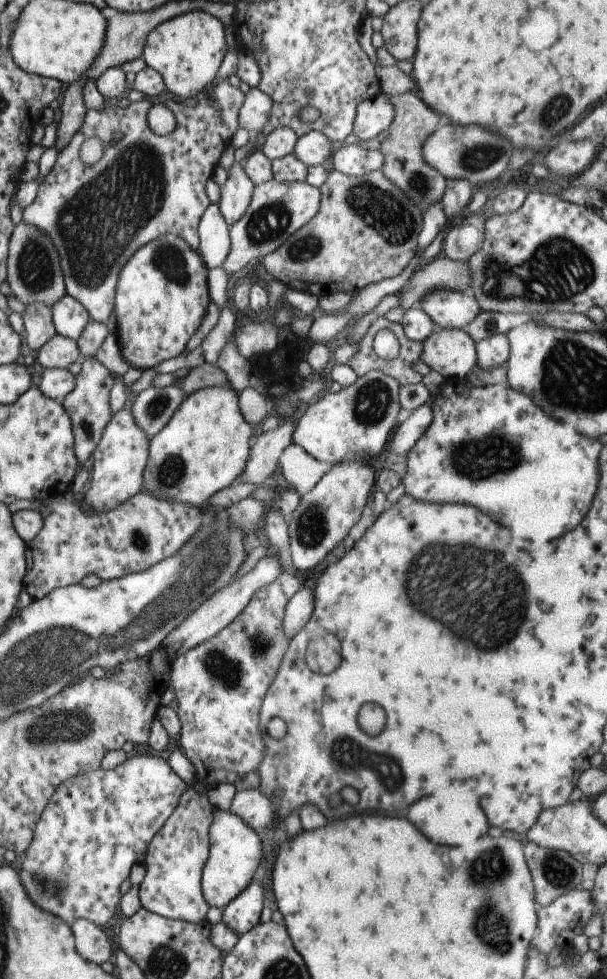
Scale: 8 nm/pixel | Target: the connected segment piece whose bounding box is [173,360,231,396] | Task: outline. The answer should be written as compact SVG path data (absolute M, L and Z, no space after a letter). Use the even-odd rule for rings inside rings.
M205 360L202 364L189 369L182 377L179 377L173 382L173 384L184 396L205 387L231 387L219 368L215 364L209 364Z

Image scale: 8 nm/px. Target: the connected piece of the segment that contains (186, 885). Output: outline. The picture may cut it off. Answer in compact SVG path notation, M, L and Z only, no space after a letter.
M193 784L189 785L189 788L185 789L185 798L181 798L181 806L177 806L177 814L173 814L173 818L169 818L169 822L164 822L165 830L161 830L161 834L157 834L157 838L153 838L153 846L148 846L145 851L145 856L141 862L145 869L140 886L141 909L170 919L204 924L209 906L205 902L203 888L200 886L200 876L208 857L208 828L212 821L214 809L208 801L207 790L208 788L204 787L203 792L198 793L193 788Z

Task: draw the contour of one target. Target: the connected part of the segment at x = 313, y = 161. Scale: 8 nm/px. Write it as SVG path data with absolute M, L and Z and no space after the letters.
M309 131L303 136L296 137L292 153L306 167L313 165L327 165L331 153L330 140L319 131Z

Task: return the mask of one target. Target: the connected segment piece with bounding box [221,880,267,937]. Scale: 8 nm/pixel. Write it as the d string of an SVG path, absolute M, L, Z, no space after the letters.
M251 882L242 890L229 904L222 908L221 922L234 931L240 937L242 934L249 932L255 925L259 924L259 914L263 906L263 889L266 884L258 886L259 884Z

